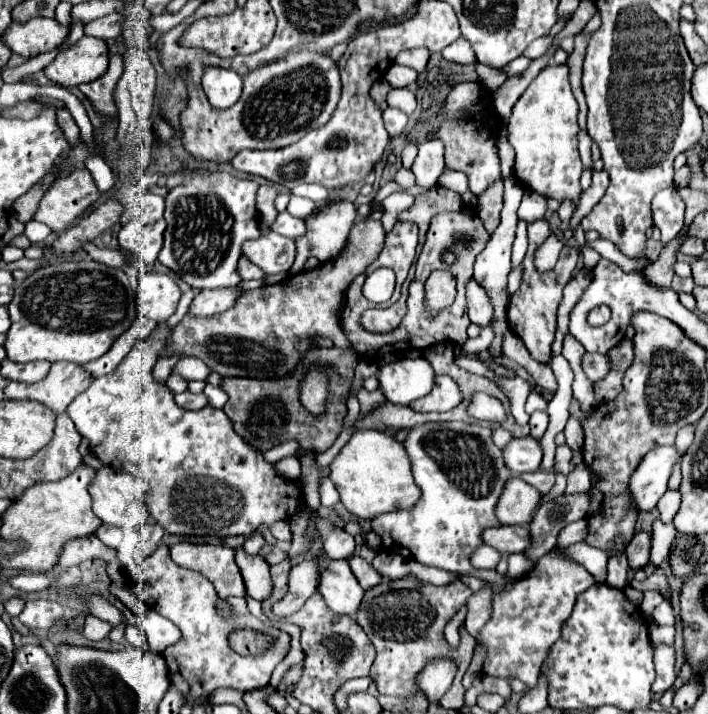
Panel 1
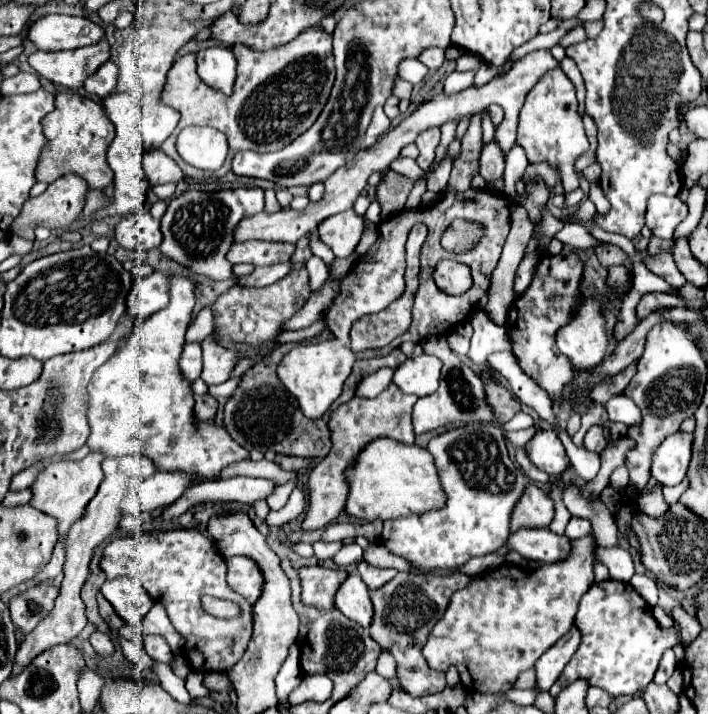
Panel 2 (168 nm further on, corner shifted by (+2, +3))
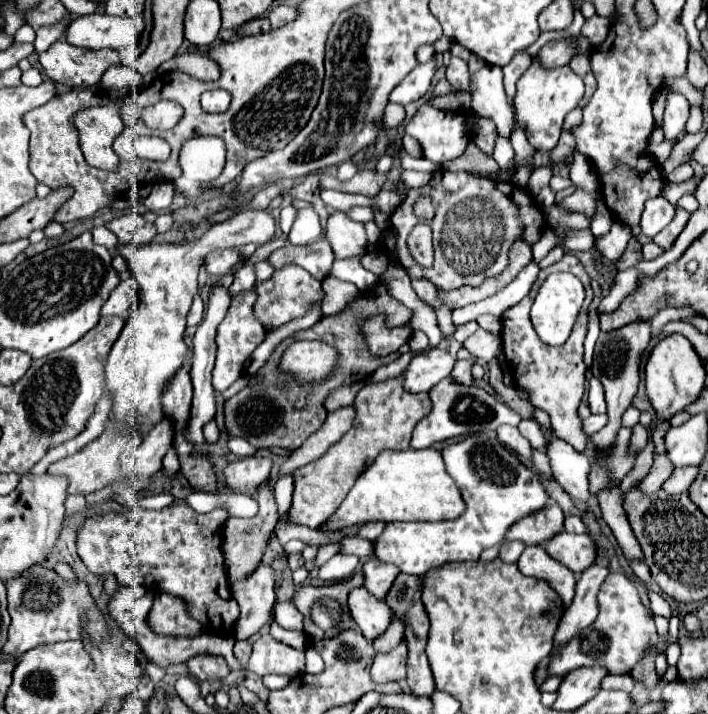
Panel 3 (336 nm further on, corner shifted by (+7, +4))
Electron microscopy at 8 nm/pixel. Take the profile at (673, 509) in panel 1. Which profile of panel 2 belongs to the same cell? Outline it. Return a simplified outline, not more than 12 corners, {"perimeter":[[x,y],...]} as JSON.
{"perimeter":[[688,480],[678,486],[666,486],[664,500],[668,504],[678,502],[682,492],[688,488]]}

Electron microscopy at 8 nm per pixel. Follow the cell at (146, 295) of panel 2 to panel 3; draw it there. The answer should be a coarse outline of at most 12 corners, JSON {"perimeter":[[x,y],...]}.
{"perimeter":[[133,277],[121,281],[101,313],[125,315],[141,297]]}

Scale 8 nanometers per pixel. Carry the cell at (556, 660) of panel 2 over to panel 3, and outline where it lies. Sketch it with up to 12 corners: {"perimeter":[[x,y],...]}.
{"perimeter":[[593,563],[579,575],[559,621],[551,655],[599,613],[595,597],[609,569]]}

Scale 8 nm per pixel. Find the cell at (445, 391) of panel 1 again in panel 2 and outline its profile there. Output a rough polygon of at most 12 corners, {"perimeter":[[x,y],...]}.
{"perimeter":[[428,338],[444,362],[440,388],[414,406],[414,432],[452,422],[496,422],[482,378]]}

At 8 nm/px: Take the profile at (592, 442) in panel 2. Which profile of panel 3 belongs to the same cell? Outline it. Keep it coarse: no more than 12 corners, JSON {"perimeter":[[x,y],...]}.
{"perimeter":[[621,427],[605,451],[583,451],[593,495],[619,485],[637,455],[627,455],[631,429]]}

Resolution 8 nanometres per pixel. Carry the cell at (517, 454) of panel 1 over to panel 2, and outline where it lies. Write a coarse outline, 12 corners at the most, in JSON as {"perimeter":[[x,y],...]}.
{"perimeter":[[538,430],[524,450],[550,476],[570,464],[554,430]]}

